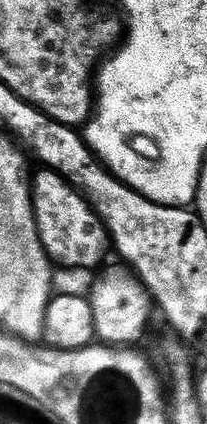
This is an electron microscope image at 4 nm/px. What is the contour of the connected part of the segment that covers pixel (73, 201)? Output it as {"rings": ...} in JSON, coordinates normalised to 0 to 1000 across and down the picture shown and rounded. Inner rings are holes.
{"rings":[[[198,399],[198,410],[164,420],[164,483],[174,491],[174,535],[193,550],[193,564],[237,611],[275,630],[333,627],[348,637],[425,637],[464,627],[502,608],[502,597],[531,590],[522,545],[507,542],[483,512],[425,476],[420,467],[338,436],[319,422],[266,401]]]}

